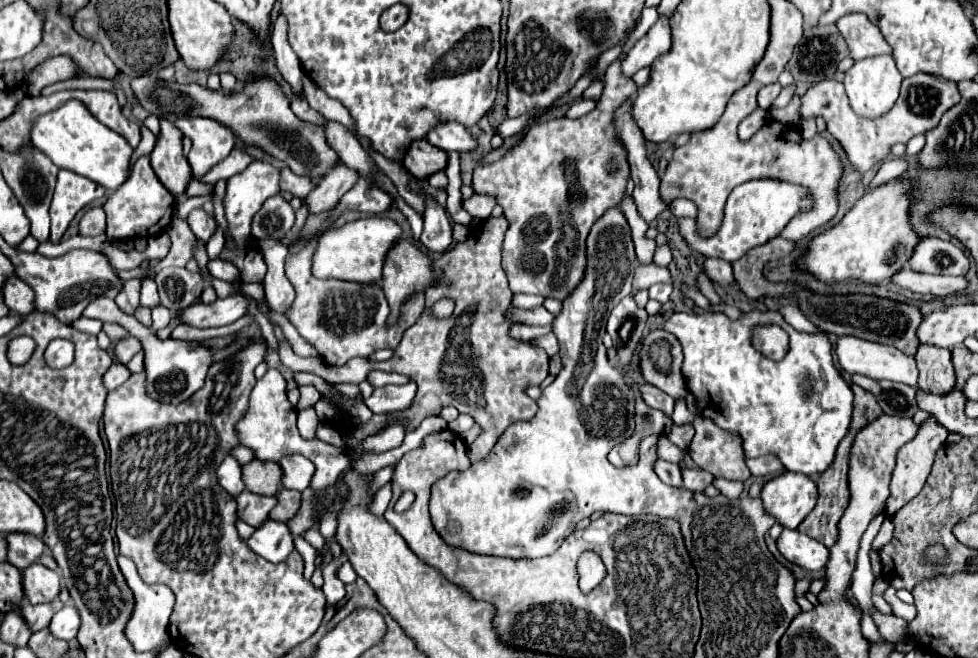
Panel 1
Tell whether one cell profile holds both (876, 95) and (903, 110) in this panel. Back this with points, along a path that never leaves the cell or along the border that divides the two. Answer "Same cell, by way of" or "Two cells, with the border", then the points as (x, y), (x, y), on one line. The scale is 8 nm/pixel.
Two cells, with the border (841, 79), (845, 85), (846, 95), (848, 96), (851, 108), (857, 113), (857, 116), (873, 119), (887, 113), (894, 107), (899, 99), (903, 78)

